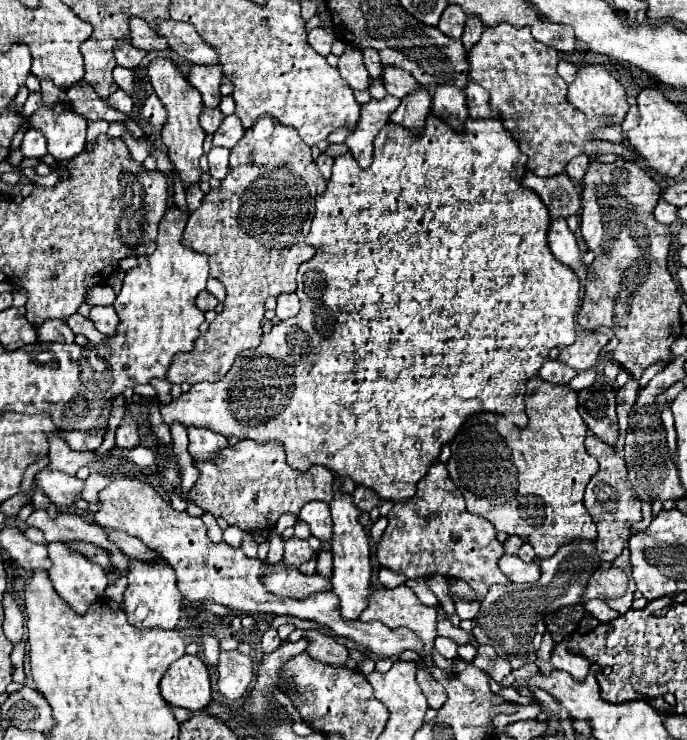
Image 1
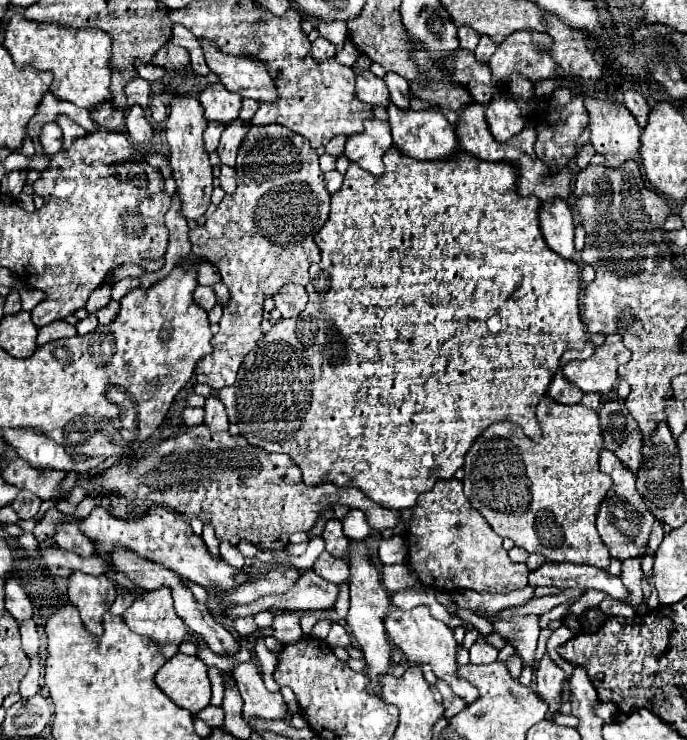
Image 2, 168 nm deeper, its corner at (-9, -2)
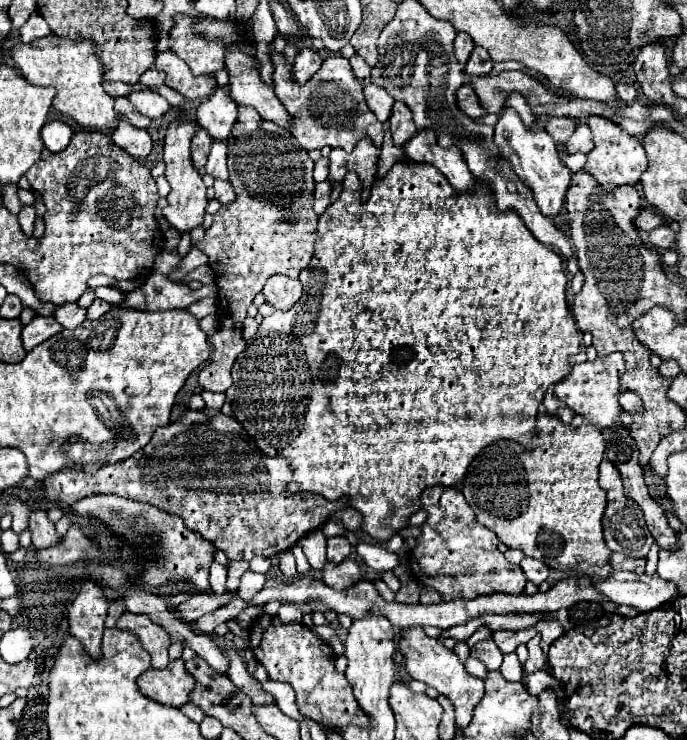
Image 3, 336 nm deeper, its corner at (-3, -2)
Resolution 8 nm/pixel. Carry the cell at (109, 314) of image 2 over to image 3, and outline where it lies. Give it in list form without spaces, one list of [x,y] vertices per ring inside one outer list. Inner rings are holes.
[[[94,298],[94,302],[90,304],[90,308],[86,310],[88,312],[88,318],[90,320],[96,320],[96,318],[100,318],[102,314],[106,314],[110,310],[110,304],[108,302],[104,302],[104,300],[100,300],[100,298]]]

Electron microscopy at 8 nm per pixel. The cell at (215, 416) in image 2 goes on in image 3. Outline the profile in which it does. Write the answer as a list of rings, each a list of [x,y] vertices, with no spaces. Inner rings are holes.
[[[202,392],[202,398],[206,402],[206,408],[214,408],[214,410],[220,410],[224,400],[226,400],[226,394],[216,394],[216,392]]]

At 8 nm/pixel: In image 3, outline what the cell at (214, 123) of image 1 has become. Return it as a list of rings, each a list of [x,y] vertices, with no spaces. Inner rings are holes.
[[[198,128],[198,132],[192,138],[192,162],[194,166],[200,170],[210,154],[210,146],[212,146],[212,138],[206,134],[206,130]]]

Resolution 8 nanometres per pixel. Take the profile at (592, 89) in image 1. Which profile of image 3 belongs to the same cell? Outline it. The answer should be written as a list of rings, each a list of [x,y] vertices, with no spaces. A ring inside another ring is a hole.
[[[588,116],[586,118],[594,136],[594,150],[586,154],[586,164],[584,164],[584,172],[588,172],[590,176],[596,178],[598,186],[604,192],[612,192],[618,186],[630,184],[636,186],[640,182],[642,172],[646,170],[646,152],[642,148],[642,144],[638,142],[638,138],[628,136],[624,130],[620,130],[620,126],[616,126],[614,122],[608,122],[604,118],[596,118],[596,116]]]

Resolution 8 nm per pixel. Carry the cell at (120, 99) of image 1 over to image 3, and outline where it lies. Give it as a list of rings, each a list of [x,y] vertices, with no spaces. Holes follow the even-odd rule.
[[[126,118],[120,120],[118,128],[112,134],[112,140],[114,140],[116,146],[126,150],[136,160],[146,158],[152,152],[152,138],[150,138],[150,134],[146,130],[134,128]]]

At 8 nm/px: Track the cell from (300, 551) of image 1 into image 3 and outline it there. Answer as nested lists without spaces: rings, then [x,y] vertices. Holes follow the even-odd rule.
[[[346,558],[346,562],[342,564],[326,562],[322,570],[322,580],[334,590],[348,590],[348,586],[354,586],[356,582],[362,580],[362,572],[354,558]]]

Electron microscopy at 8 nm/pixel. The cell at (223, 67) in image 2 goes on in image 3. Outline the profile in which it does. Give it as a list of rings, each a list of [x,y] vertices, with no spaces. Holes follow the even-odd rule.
[[[244,52],[226,54],[226,70],[230,72],[230,96],[244,106],[252,106],[262,120],[290,130],[292,118],[276,98],[274,90],[262,82],[260,72],[252,66],[252,56]]]

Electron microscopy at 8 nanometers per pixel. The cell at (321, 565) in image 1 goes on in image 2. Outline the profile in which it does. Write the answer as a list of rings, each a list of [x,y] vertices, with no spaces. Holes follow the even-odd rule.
[[[340,584],[338,588],[342,590],[342,594],[338,594],[338,602],[334,606],[336,606],[336,612],[338,612],[338,620],[344,622],[344,616],[348,612],[348,604],[350,604],[350,600],[348,600],[348,584]]]

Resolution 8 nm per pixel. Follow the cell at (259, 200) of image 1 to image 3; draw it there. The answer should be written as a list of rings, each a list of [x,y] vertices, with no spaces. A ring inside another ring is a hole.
[[[246,106],[238,108],[238,122],[234,124],[228,142],[228,170],[230,182],[236,190],[236,200],[214,214],[214,224],[206,230],[204,240],[196,244],[196,248],[206,252],[210,258],[208,264],[216,276],[220,306],[220,330],[210,336],[210,344],[214,348],[212,360],[202,368],[198,378],[200,386],[210,392],[224,392],[232,384],[232,364],[246,346],[242,338],[246,308],[272,274],[298,278],[300,270],[304,270],[312,260],[318,224],[318,216],[312,210],[314,162],[308,158],[308,152],[300,148],[288,132],[272,122],[260,120],[256,110],[246,110]]]

